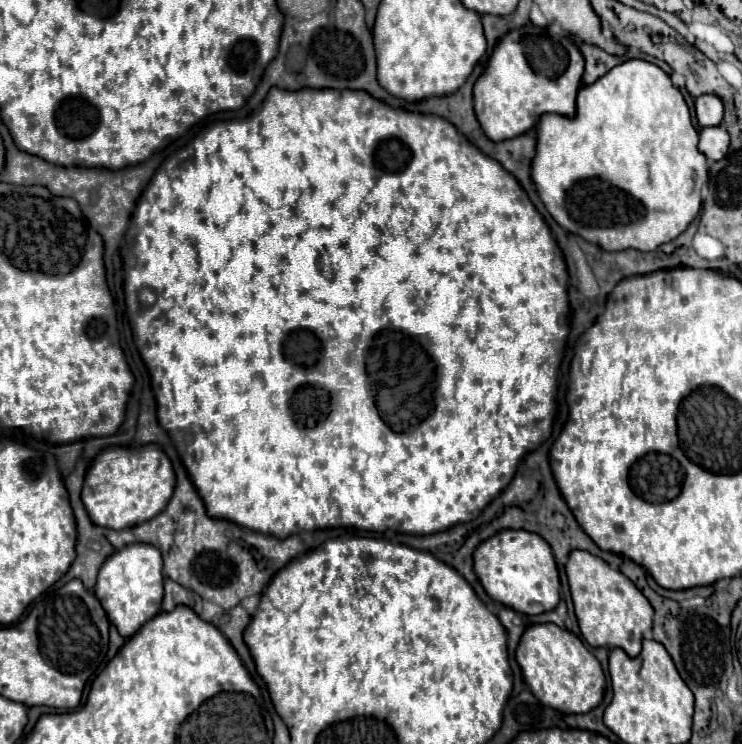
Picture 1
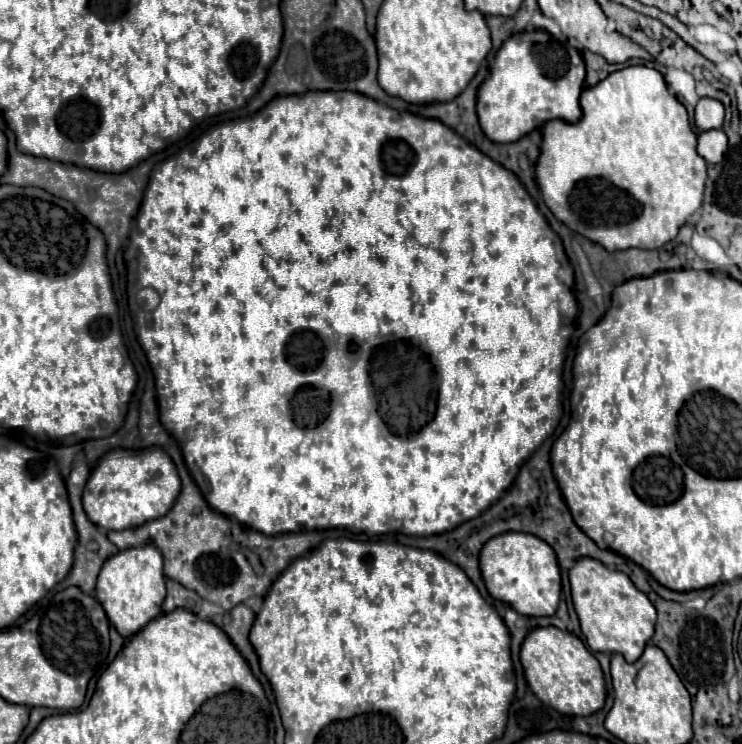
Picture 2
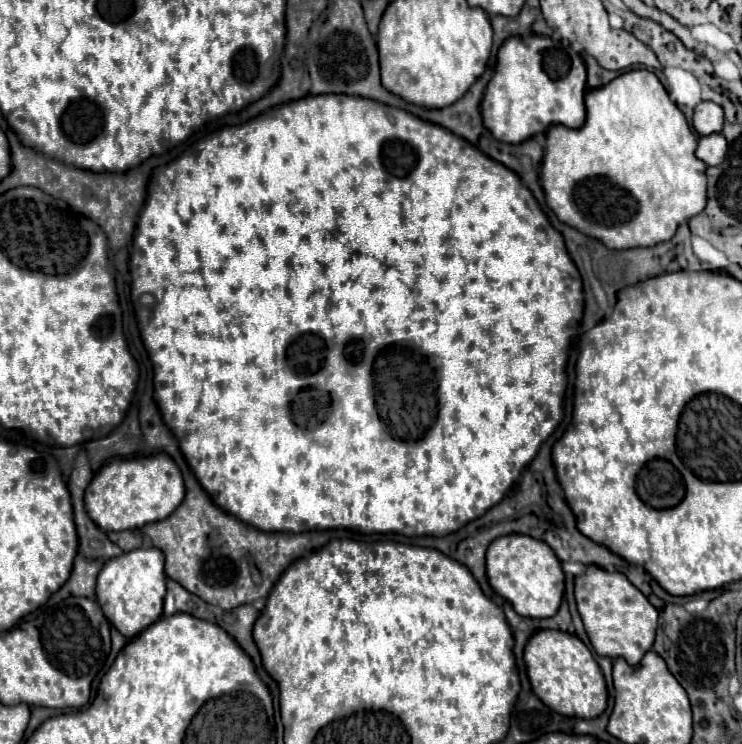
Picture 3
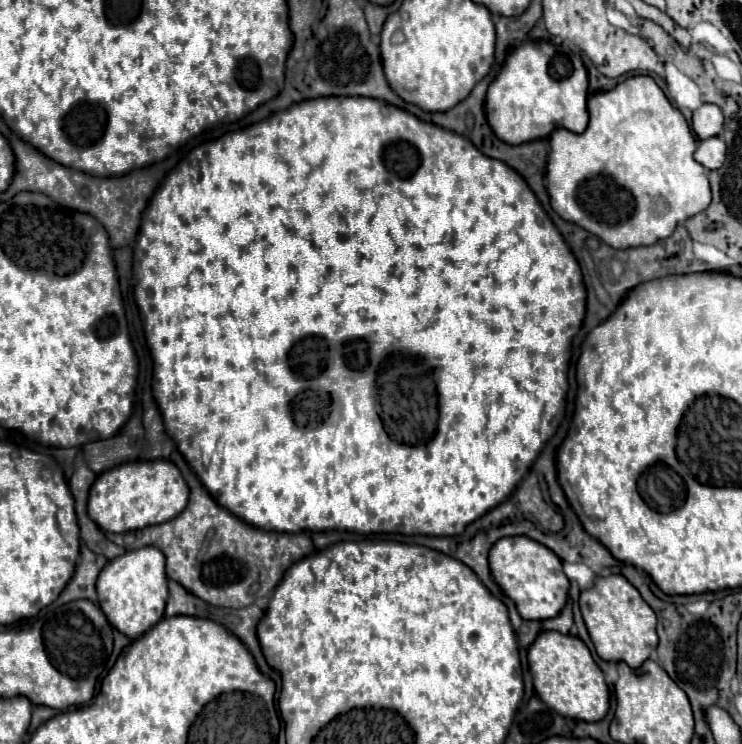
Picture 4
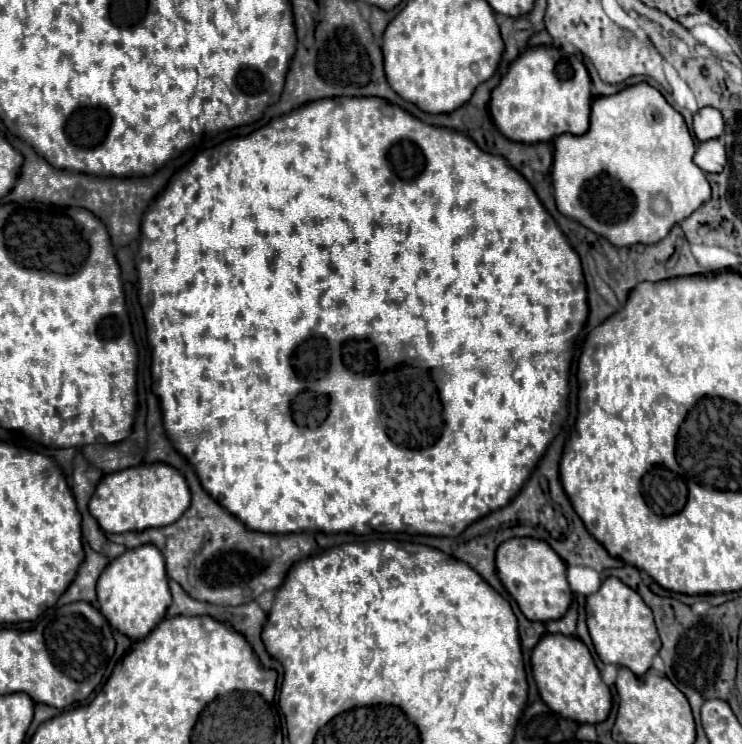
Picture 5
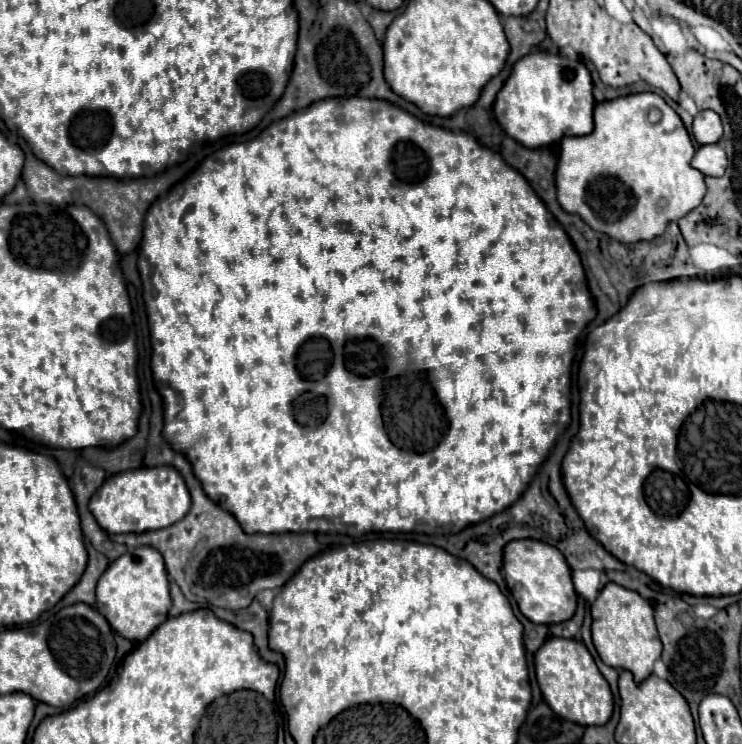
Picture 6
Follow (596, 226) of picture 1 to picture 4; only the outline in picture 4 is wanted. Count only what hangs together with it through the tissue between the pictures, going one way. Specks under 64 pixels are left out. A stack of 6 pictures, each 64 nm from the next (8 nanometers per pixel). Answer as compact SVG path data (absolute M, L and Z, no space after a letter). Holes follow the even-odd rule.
M634 76L610 92L594 92L588 98L590 124L582 134L558 128L550 136L550 156L546 166L548 194L552 208L568 222L596 234L612 248L650 246L668 238L674 228L690 216L708 208L712 194L706 168L692 154L696 138L686 118L676 110L650 76Z

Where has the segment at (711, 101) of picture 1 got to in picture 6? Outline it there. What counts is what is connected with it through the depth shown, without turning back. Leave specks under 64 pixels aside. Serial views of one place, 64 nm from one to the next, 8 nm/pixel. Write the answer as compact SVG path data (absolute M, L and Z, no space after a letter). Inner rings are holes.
M702 110L694 118L692 134L694 134L694 138L696 138L696 142L700 146L718 142L722 138L722 122L720 122L720 116L716 116L716 112L712 112L712 110Z

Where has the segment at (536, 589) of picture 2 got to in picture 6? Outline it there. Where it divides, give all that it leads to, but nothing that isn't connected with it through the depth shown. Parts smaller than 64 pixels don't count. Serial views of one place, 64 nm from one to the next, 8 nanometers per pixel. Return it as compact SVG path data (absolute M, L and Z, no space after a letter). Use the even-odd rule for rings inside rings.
M514 540L504 548L506 584L520 612L534 624L560 624L574 616L578 594L572 584L572 570L558 548L540 540Z

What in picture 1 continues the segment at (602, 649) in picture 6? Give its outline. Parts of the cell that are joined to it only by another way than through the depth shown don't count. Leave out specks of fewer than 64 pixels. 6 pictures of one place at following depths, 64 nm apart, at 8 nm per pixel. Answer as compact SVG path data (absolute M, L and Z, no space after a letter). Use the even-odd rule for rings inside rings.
M574 550L566 564L566 576L572 592L572 602L580 632L592 648L622 648L636 658L642 650L642 640L652 628L654 608L648 598L622 574L612 570L604 560L590 552Z

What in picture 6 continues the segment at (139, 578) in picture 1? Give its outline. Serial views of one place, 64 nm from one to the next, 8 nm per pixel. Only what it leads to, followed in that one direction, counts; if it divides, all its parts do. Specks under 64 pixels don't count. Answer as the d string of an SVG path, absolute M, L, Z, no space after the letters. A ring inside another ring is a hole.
M150 546L132 548L114 560L96 586L96 610L120 636L132 642L146 640L168 618L170 604L172 602L164 560L160 552Z

